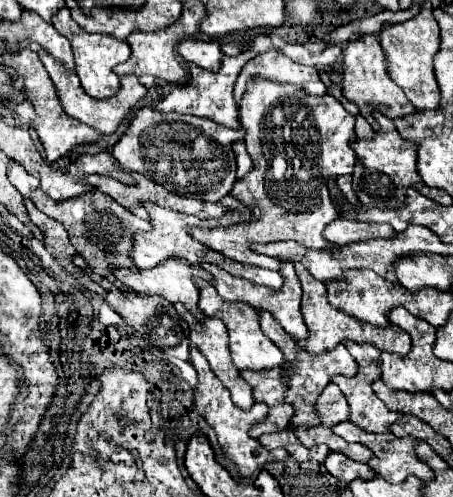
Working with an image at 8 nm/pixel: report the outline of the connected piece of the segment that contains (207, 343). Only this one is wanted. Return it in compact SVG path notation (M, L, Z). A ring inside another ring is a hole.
M206 317L200 323L192 325L190 341L200 349L200 353L208 359L210 367L224 383L224 387L232 393L234 405L248 411L256 401L252 397L252 385L240 375L240 369L234 367L228 347L228 331L220 319Z

